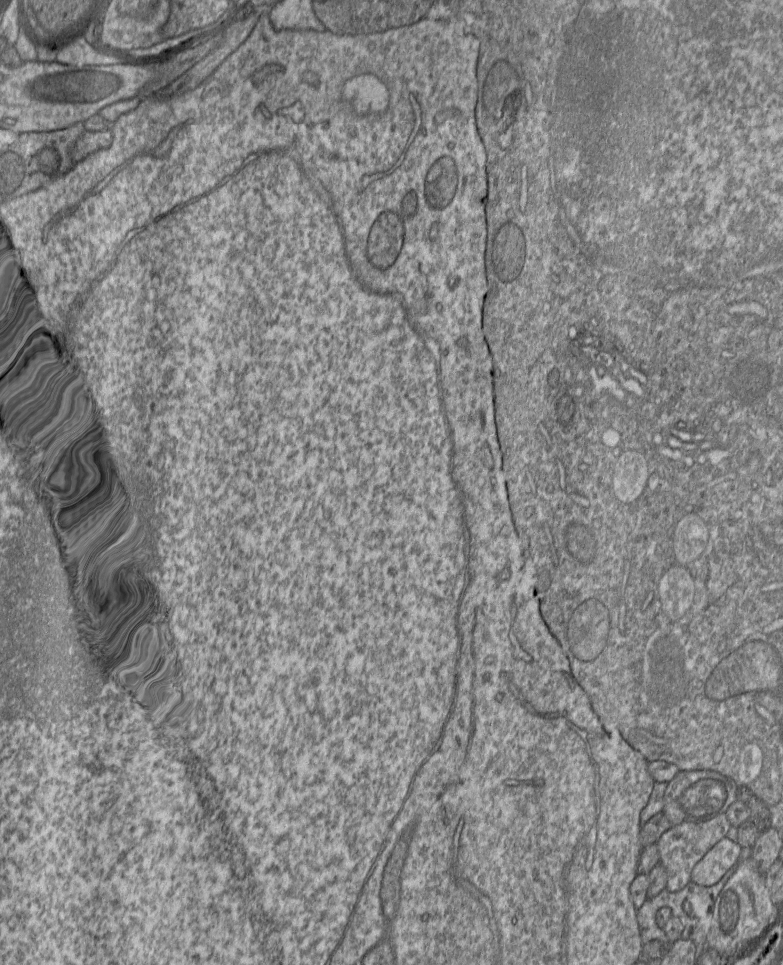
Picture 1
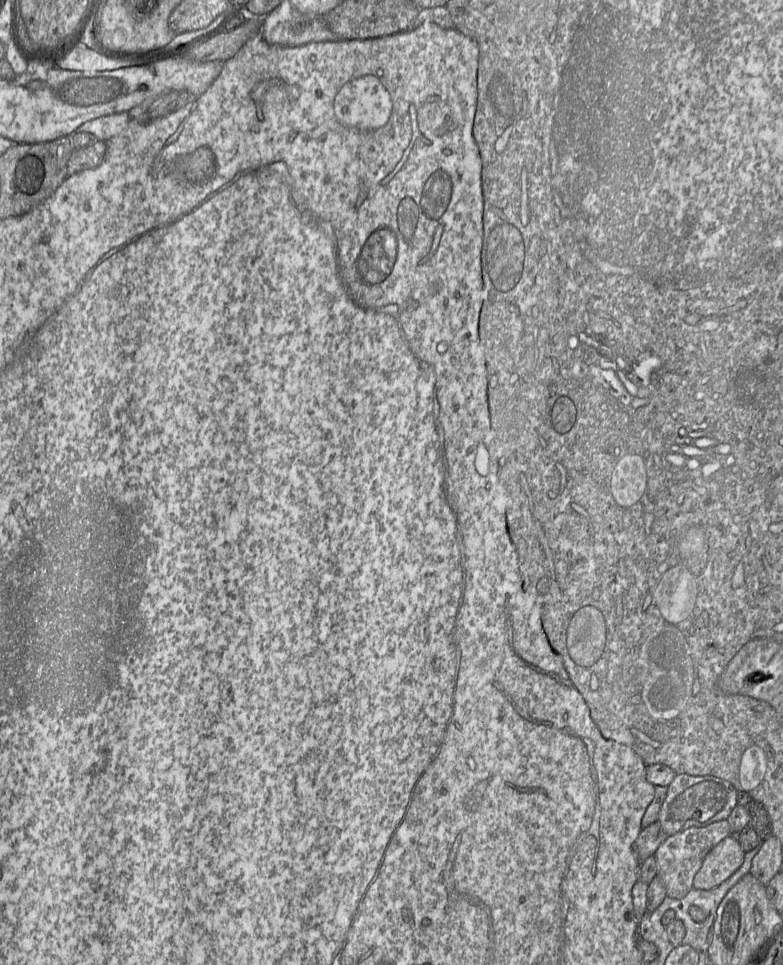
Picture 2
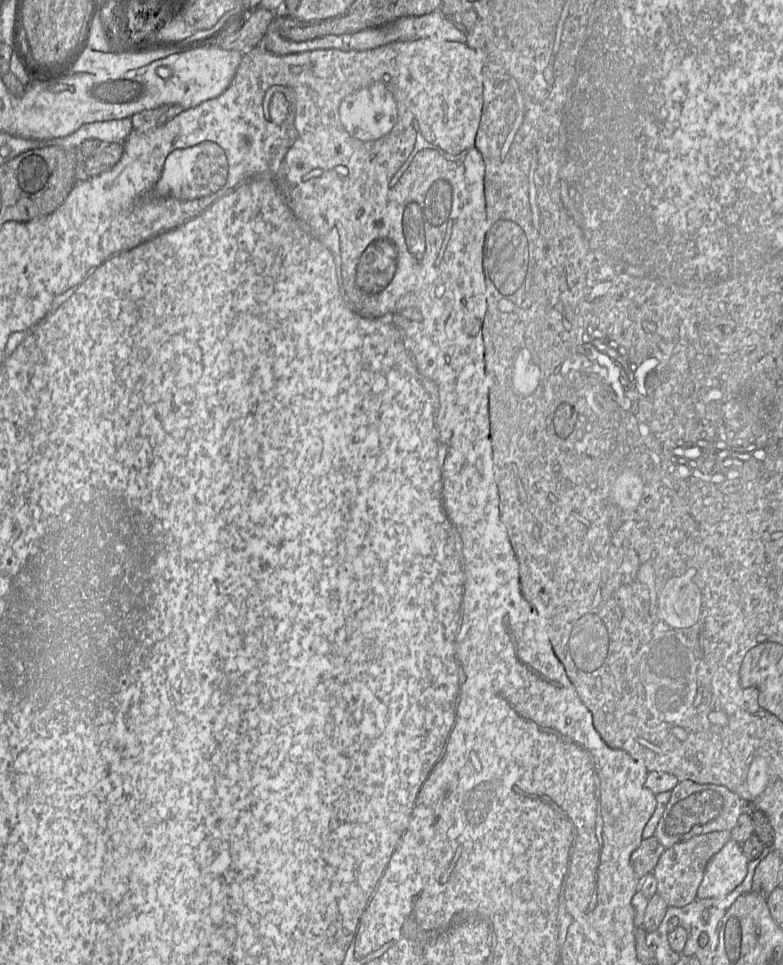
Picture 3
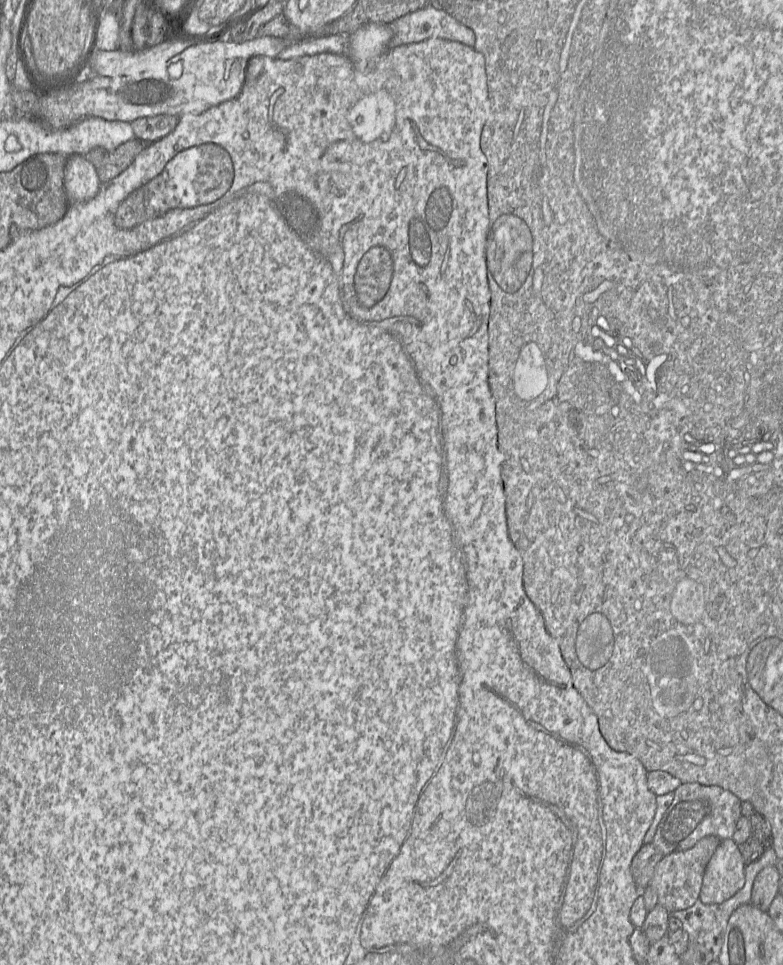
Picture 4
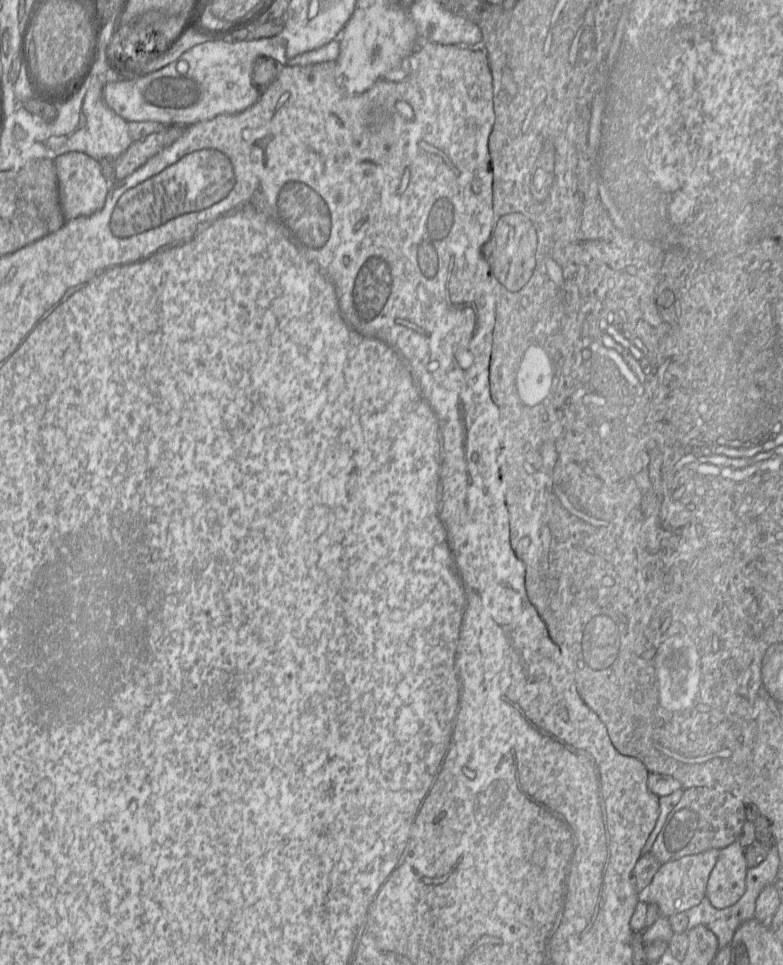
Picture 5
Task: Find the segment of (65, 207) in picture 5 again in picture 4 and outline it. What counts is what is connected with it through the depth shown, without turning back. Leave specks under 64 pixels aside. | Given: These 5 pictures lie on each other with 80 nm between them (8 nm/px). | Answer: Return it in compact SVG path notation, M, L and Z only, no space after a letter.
M83 155L68 157L65 166L64 188L70 203L94 198L101 187L97 168Z

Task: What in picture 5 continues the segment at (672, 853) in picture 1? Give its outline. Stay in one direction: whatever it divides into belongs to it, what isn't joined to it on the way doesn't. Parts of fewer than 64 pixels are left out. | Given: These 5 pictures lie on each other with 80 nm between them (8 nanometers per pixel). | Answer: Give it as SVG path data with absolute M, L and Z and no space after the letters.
M709 849L699 854L684 856L661 864L649 886L639 895L639 900L647 904L657 904L661 915L665 917L686 912L699 905L706 897L707 882L716 864L719 851L718 849Z

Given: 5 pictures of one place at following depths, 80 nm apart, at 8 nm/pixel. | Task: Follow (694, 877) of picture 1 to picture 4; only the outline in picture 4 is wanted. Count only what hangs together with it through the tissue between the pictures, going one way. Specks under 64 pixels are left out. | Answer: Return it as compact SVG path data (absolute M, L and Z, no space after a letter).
M732 838L722 840L706 867L699 899L705 904L720 904L733 897L745 884L745 867L739 845Z

